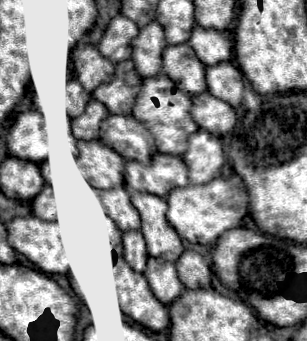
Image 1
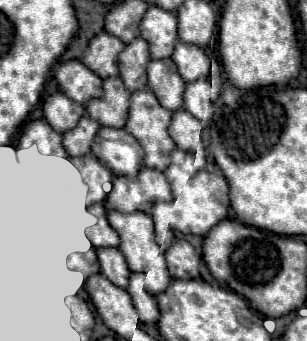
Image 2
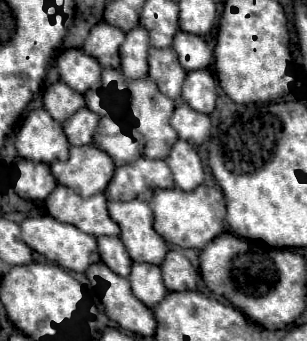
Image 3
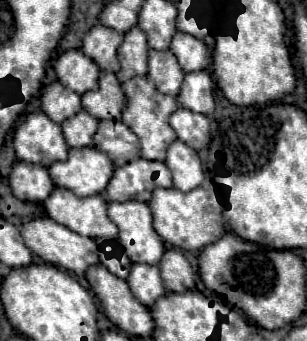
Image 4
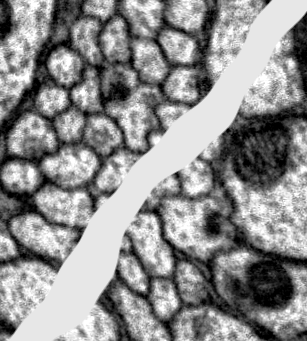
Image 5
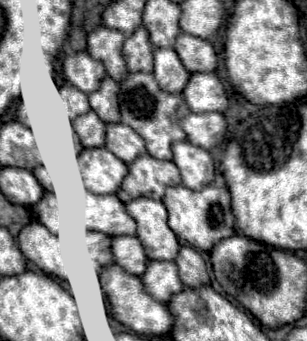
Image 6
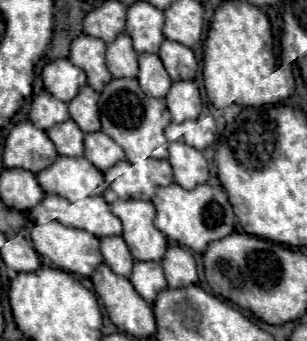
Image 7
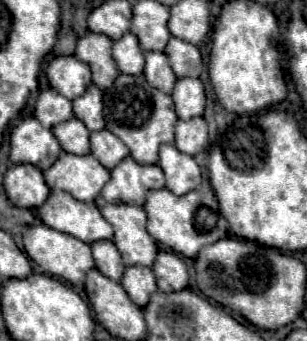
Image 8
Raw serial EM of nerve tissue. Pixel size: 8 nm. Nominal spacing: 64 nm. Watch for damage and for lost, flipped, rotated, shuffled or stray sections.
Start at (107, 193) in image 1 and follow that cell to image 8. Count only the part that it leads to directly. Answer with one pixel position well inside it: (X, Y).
(84, 222)

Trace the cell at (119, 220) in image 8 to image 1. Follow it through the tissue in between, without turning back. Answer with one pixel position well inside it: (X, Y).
(161, 240)

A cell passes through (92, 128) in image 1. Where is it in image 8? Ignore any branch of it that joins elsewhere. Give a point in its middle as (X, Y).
(74, 136)

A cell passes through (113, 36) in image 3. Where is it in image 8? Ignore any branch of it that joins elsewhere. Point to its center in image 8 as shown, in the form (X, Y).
(95, 49)

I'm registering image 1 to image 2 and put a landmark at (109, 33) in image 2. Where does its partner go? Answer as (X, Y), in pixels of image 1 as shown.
(123, 19)

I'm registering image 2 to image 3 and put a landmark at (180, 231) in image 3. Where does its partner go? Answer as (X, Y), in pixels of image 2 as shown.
(182, 219)

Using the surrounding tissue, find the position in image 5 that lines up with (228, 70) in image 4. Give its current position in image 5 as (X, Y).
(219, 63)

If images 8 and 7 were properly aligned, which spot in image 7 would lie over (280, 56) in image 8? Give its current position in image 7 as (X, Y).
(273, 60)

